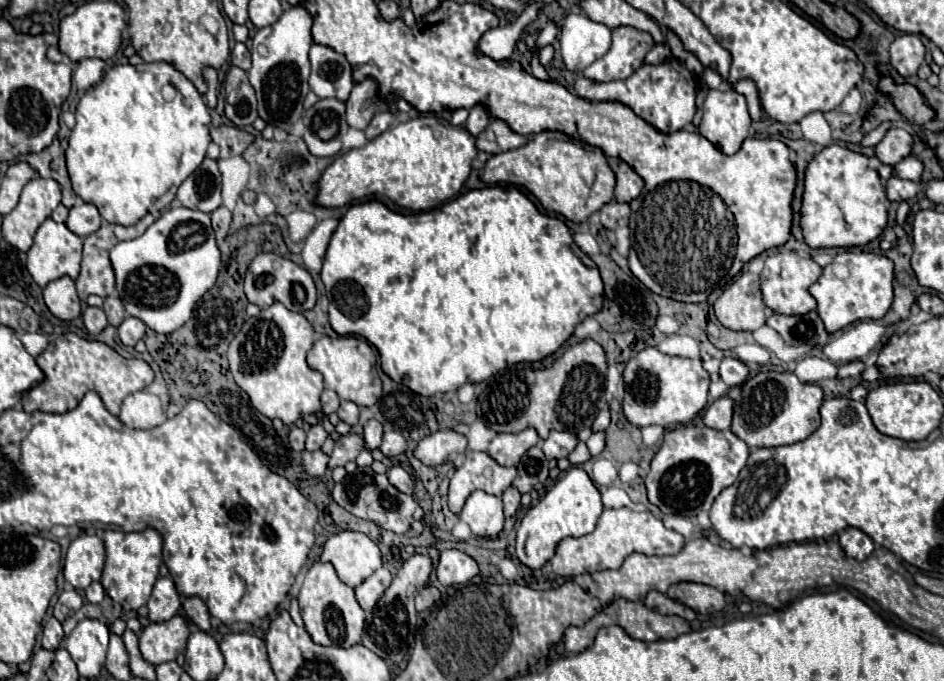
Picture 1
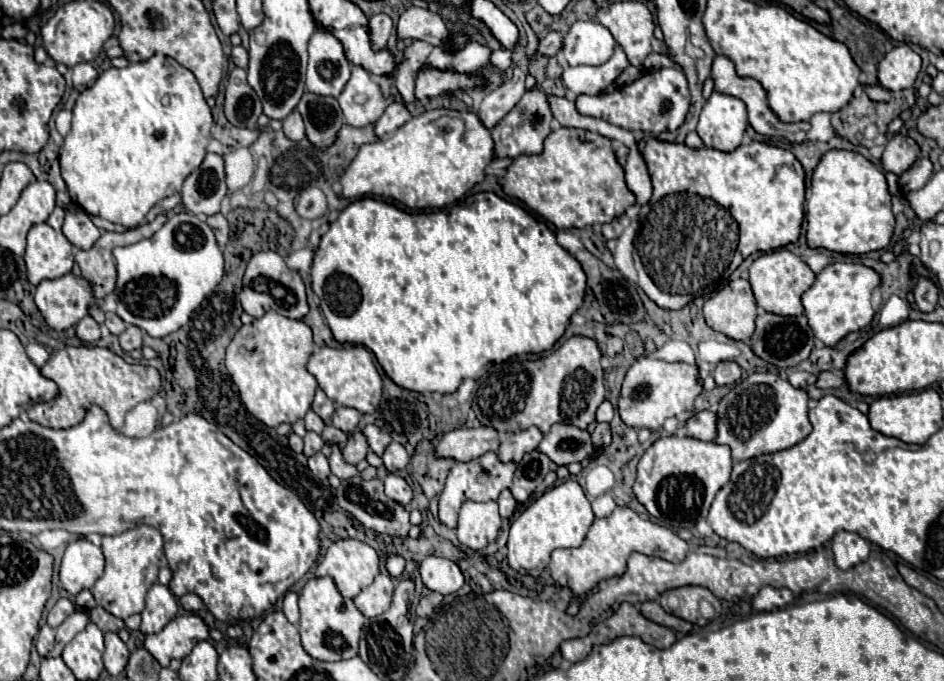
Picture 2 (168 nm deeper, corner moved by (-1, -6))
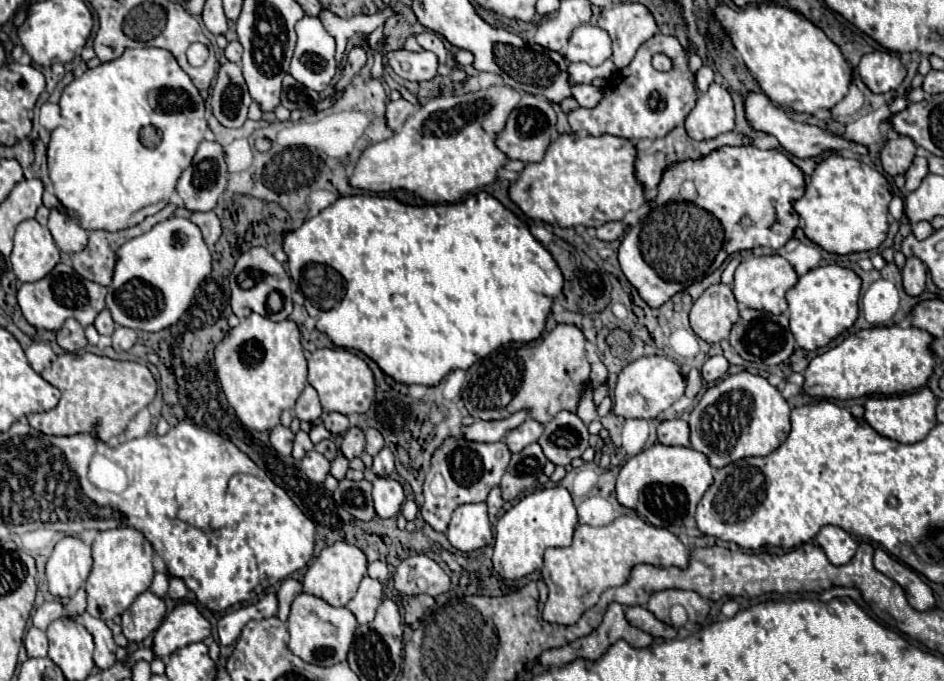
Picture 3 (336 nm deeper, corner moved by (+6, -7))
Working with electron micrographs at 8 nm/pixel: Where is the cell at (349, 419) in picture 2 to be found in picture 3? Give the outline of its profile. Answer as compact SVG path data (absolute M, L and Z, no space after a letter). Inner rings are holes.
M327 413L323 417L323 425L333 435L341 435L341 433L345 433L349 429L349 419L345 415L341 415L341 413Z

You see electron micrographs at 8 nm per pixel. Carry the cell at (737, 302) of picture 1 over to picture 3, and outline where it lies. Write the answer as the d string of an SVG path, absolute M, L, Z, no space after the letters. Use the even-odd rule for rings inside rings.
M723 283L707 287L689 311L691 329L707 343L719 343L727 339L731 325L737 319L737 301L731 287Z

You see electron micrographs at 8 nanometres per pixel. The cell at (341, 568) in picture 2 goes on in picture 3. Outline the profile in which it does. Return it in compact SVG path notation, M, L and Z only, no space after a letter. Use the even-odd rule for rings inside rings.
M337 541L331 547L325 547L319 553L319 557L313 561L313 565L307 569L305 579L303 579L303 591L327 601L333 607L345 607L353 599L355 591L359 589L359 583L365 577L365 573L367 573L365 553L357 549L355 545Z

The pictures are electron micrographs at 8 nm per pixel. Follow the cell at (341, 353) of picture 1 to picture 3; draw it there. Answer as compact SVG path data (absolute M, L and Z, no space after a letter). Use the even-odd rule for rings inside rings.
M317 349L309 359L309 383L315 387L325 411L343 415L365 413L375 401L375 379L367 363L345 349Z

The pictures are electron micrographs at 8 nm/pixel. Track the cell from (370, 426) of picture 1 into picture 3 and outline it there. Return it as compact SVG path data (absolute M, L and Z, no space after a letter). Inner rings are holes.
M367 429L365 431L365 437L367 437L367 447L365 447L365 451L369 453L369 455L375 455L379 449L383 449L383 437L379 435L379 431L375 431L375 429Z

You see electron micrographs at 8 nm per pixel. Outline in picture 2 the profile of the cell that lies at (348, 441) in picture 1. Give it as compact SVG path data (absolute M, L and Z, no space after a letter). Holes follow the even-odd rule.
M356 430L356 432L350 434L346 446L342 448L342 456L344 456L344 460L346 460L348 464L358 464L360 460L366 458L368 450L370 450L370 448L368 448L368 442L366 442L364 434L362 434L360 430Z

